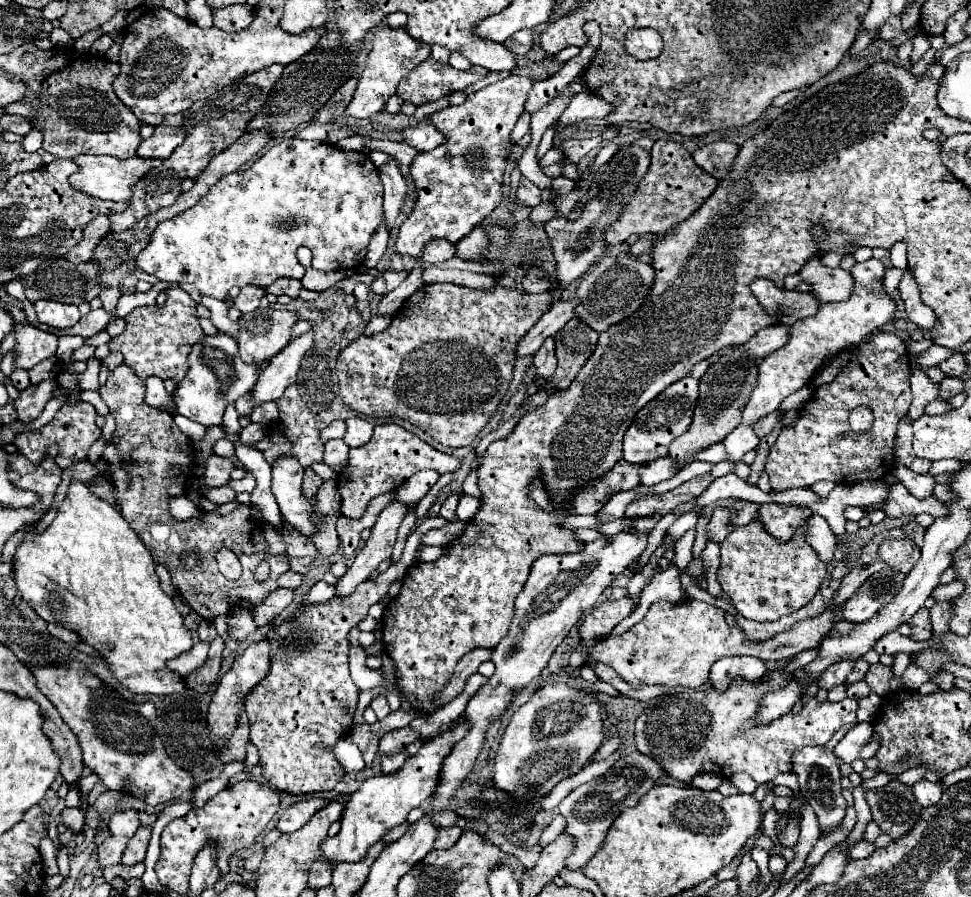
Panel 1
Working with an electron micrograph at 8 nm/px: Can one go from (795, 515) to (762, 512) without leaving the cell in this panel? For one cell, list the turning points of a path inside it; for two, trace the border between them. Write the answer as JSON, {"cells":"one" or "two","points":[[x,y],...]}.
{"cells":"one","points":[[776,523]]}

